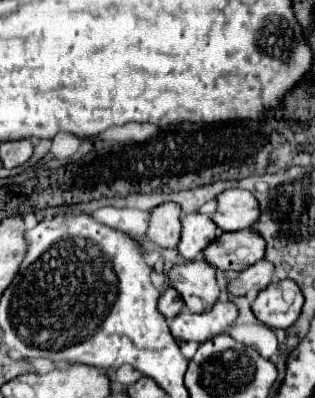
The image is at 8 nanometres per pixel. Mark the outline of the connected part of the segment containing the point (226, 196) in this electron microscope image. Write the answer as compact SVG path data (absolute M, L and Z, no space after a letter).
M225 190L217 198L213 222L223 232L245 230L259 218L259 204L247 190Z

